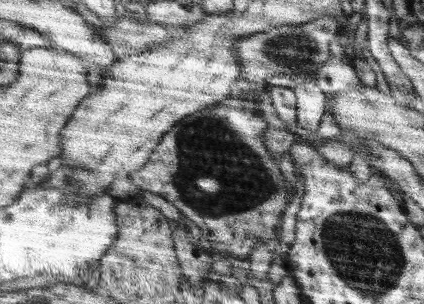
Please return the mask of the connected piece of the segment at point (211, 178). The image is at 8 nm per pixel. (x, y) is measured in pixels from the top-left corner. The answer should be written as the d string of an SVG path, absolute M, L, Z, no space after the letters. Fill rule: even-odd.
M249 91L245 98L229 97L222 103L215 104L210 110L202 110L198 114L191 114L176 125L160 142L154 155L150 157L150 163L144 166L138 173L132 173L129 177L135 184L145 190L150 190L163 196L170 203L174 204L185 215L186 218L194 221L203 231L203 240L212 246L222 256L229 254L242 260L248 258L254 246L271 246L271 242L282 238L279 230L282 230L282 222L286 222L286 206L294 202L295 188L290 186L290 178L282 174L282 162L278 162L278 156L270 156L268 147L264 146L265 133L270 128L270 118L266 118L266 110L262 110L262 102L258 102L255 91Z

